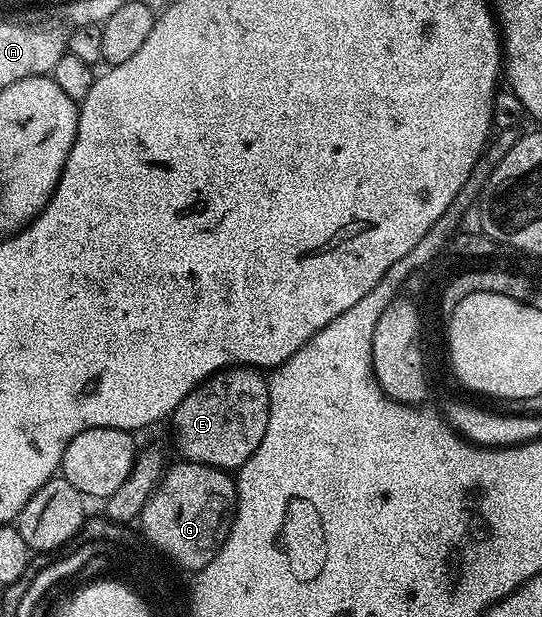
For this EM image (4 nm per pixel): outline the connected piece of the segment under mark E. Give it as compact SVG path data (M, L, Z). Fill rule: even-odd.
M252 367L224 368L217 372L189 393L171 416L184 460L228 471L240 470L253 456L263 441L269 419L268 378Z

